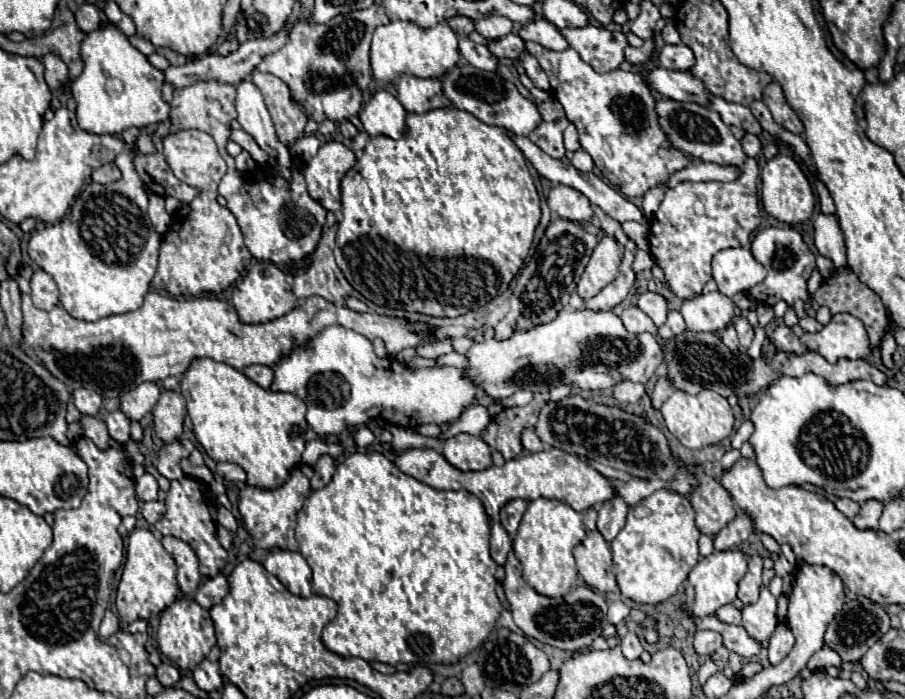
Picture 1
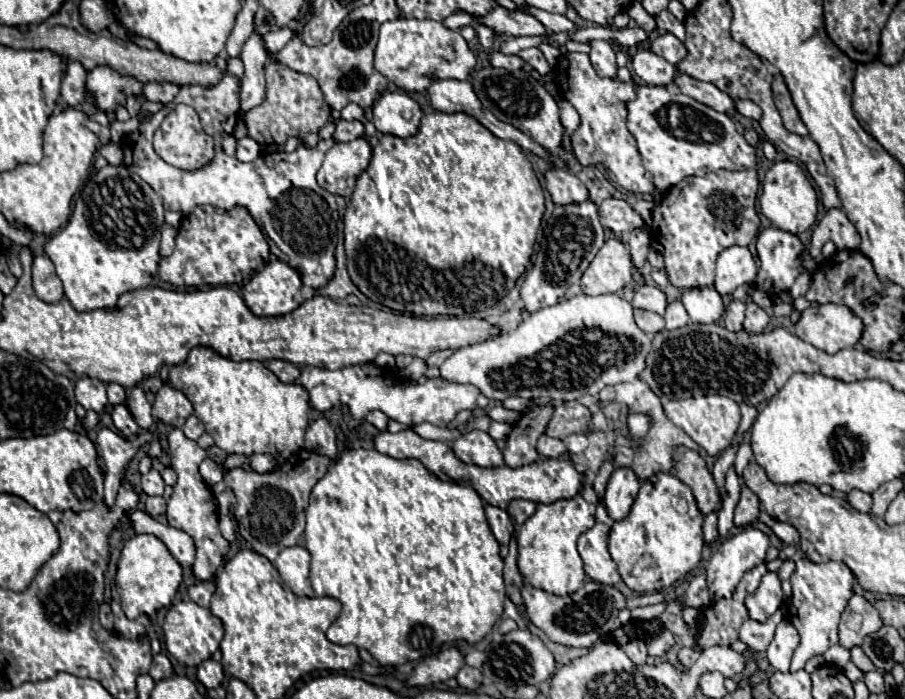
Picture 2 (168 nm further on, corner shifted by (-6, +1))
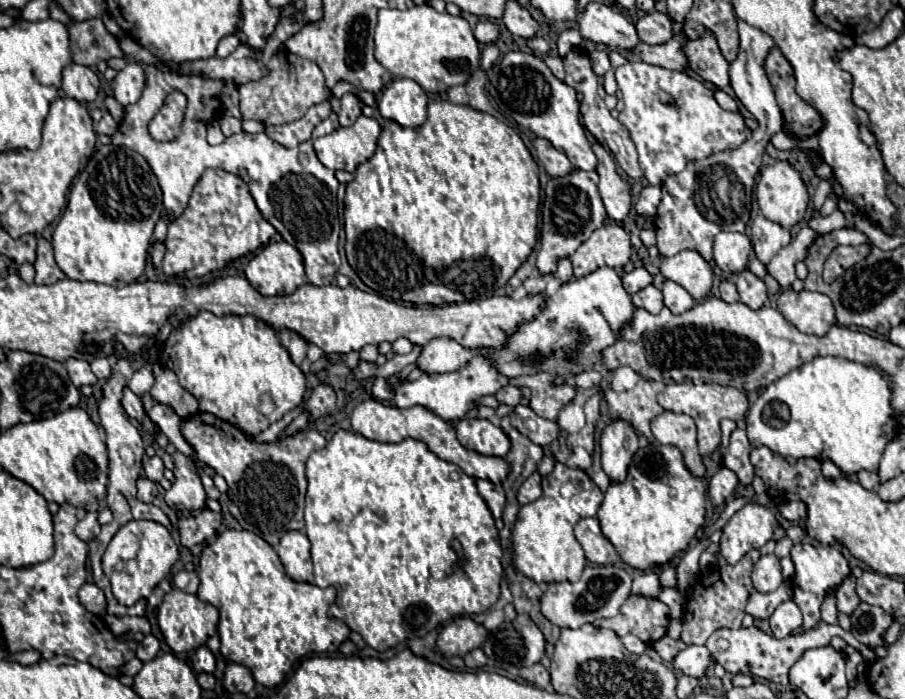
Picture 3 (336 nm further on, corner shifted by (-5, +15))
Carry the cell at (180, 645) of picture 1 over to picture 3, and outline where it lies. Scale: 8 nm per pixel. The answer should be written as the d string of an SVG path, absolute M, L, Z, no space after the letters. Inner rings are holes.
M171 588L171 592L165 594L163 604L157 610L157 620L159 628L163 632L165 642L173 652L189 652L199 646L203 646L211 636L217 634L217 622L219 622L219 612L215 606L201 602L195 594L187 594L179 588Z

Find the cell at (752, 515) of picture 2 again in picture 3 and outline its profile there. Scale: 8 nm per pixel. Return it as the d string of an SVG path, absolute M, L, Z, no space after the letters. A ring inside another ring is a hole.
M737 428L731 434L729 446L723 450L723 460L725 460L725 466L739 476L739 482L743 486L751 484L753 480L753 466L749 462L749 452L751 452L751 444L747 440L747 434L745 430Z

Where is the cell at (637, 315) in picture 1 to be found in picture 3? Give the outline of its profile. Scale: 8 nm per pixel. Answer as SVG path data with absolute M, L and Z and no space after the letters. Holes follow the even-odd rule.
M653 284L645 286L641 292L635 292L631 298L633 298L633 306L645 308L651 314L657 314L663 308L663 294Z

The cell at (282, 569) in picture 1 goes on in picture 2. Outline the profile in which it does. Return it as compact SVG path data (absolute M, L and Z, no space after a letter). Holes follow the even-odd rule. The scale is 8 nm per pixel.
M302 546L284 548L274 566L282 578L282 582L296 594L296 596L314 596L310 586L310 552Z

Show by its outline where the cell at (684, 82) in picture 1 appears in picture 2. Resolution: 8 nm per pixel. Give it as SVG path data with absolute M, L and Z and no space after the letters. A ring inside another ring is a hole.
M636 50L636 54L632 56L632 68L636 76L642 78L648 86L670 88L674 84L676 68L650 50Z

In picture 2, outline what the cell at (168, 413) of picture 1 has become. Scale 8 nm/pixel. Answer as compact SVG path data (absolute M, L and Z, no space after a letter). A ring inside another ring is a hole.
M162 386L158 390L152 406L152 416L156 416L168 426L182 428L190 414L192 414L192 402L180 390L172 386Z

